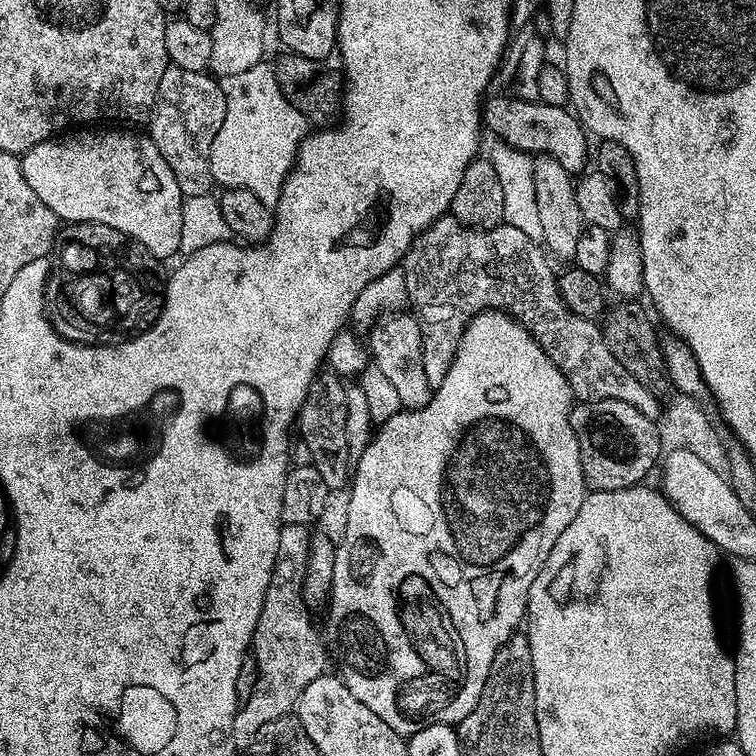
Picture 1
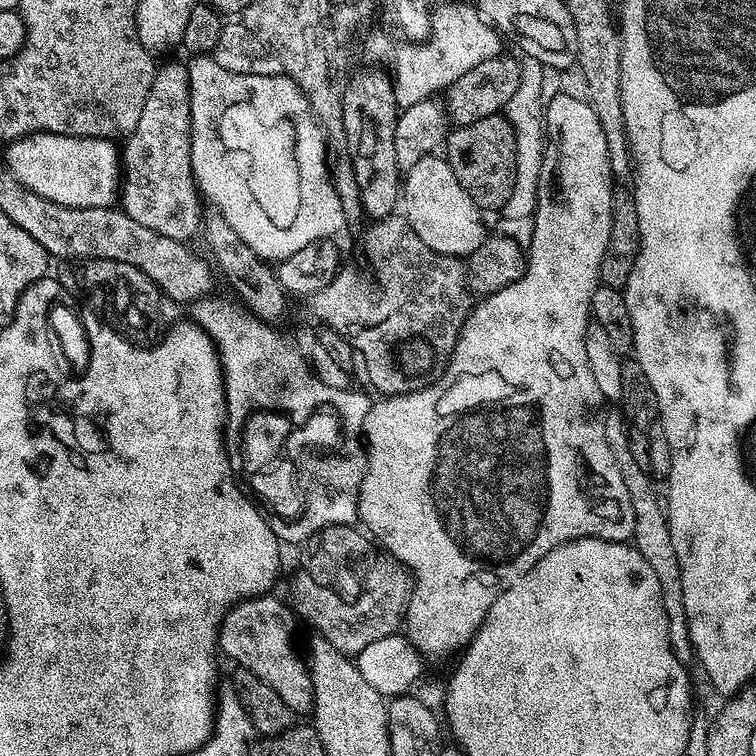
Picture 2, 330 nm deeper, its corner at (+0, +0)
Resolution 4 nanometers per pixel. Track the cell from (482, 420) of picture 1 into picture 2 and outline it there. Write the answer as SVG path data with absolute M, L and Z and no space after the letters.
M559 94L551 98L544 110L546 139L541 173L538 174L536 210L533 215L534 234L530 259L527 261L522 278L490 294L473 308L460 328L460 336L456 340L448 369L435 384L417 392L377 399L366 414L362 436L366 441L367 468L360 490L359 523L373 537L388 540L388 548L392 548L396 556L404 556L404 560L408 560L408 564L413 564L416 568L418 584L412 588L414 599L410 602L406 635L408 641L425 658L452 655L455 657L463 653L482 626L490 606L494 606L498 594L507 590L508 585L513 584L516 577L530 570L530 566L534 566L538 558L550 554L554 546L562 546L566 542L587 536L621 542L631 541L634 536L634 510L630 502L630 493L622 482L621 473L617 463L614 462L611 446L606 438L604 416L602 411L600 412L602 397L597 384L594 383L594 377L590 375L584 345L584 336L588 333L592 314L592 295L600 284L602 258L608 255L614 179L610 155L607 154L606 137L602 134L597 115L587 99L579 100L576 96L566 95Z

